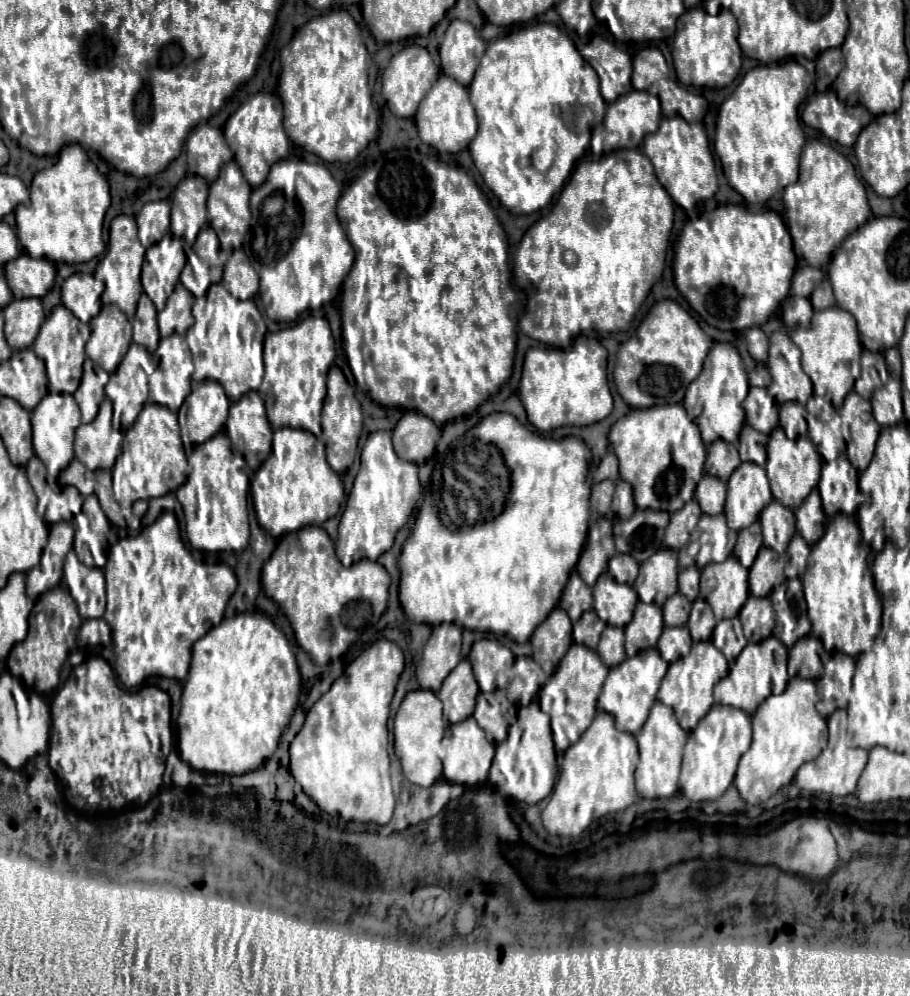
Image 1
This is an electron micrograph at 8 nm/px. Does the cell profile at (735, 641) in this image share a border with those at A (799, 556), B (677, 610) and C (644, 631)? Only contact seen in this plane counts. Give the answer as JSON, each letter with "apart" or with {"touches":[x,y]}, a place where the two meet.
{"A":"apart","B":"apart","C":"apart"}

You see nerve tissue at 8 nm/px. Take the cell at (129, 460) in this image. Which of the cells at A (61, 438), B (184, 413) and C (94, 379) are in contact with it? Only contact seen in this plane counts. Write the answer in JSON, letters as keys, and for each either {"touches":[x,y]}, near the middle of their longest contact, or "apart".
{"A":"apart","B":{"touches":[180,435]},"C":"apart"}

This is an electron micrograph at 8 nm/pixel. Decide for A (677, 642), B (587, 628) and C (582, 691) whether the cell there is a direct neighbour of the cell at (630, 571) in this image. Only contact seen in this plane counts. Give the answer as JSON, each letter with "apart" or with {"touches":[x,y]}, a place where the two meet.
{"A":"apart","B":"apart","C":"apart"}

